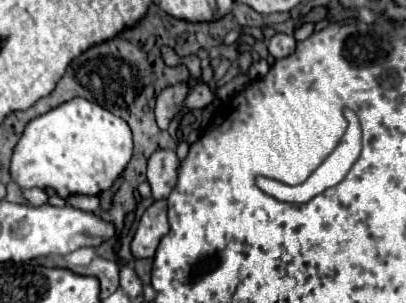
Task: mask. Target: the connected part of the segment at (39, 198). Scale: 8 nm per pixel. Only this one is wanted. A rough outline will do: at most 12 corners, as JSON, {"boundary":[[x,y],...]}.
{"boundary":[[40,188],[22,190],[32,206],[46,204],[46,194]]}

